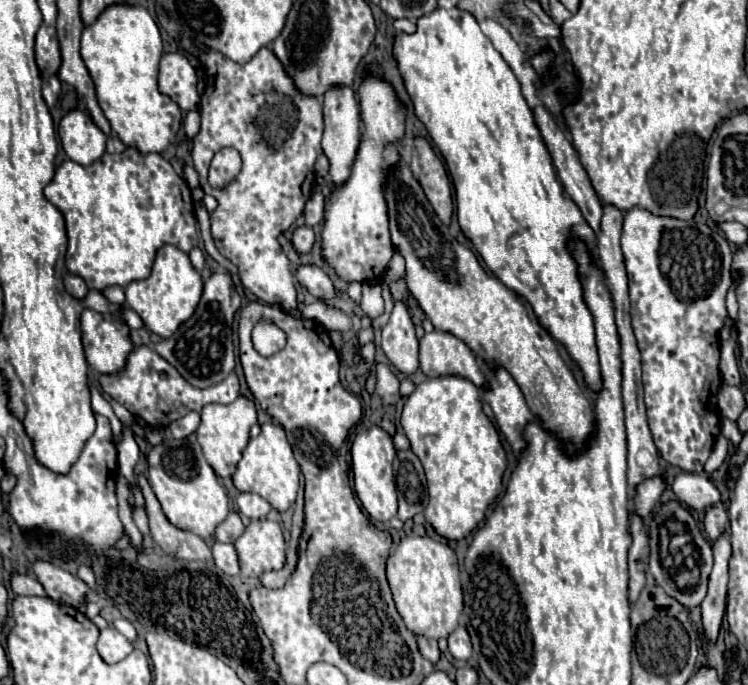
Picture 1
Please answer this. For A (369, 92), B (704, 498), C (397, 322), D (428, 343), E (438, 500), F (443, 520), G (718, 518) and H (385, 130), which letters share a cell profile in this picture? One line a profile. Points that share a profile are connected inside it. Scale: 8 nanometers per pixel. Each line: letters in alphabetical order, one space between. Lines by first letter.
A H
B
C
D
E F
G

